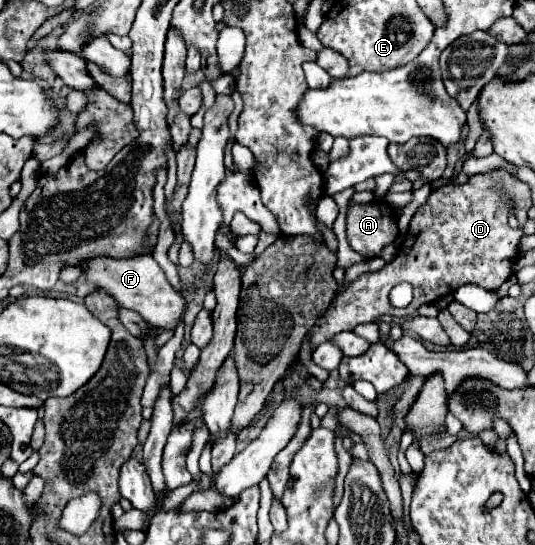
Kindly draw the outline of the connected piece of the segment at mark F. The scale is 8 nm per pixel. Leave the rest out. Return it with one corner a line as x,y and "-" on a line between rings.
137,255
131,259
95,259
95,263
87,263
87,267
83,267
83,273
97,287
111,291
111,297
115,297
121,307
137,311
147,323
157,329
175,331
187,311
185,297
171,287
163,269
151,255

